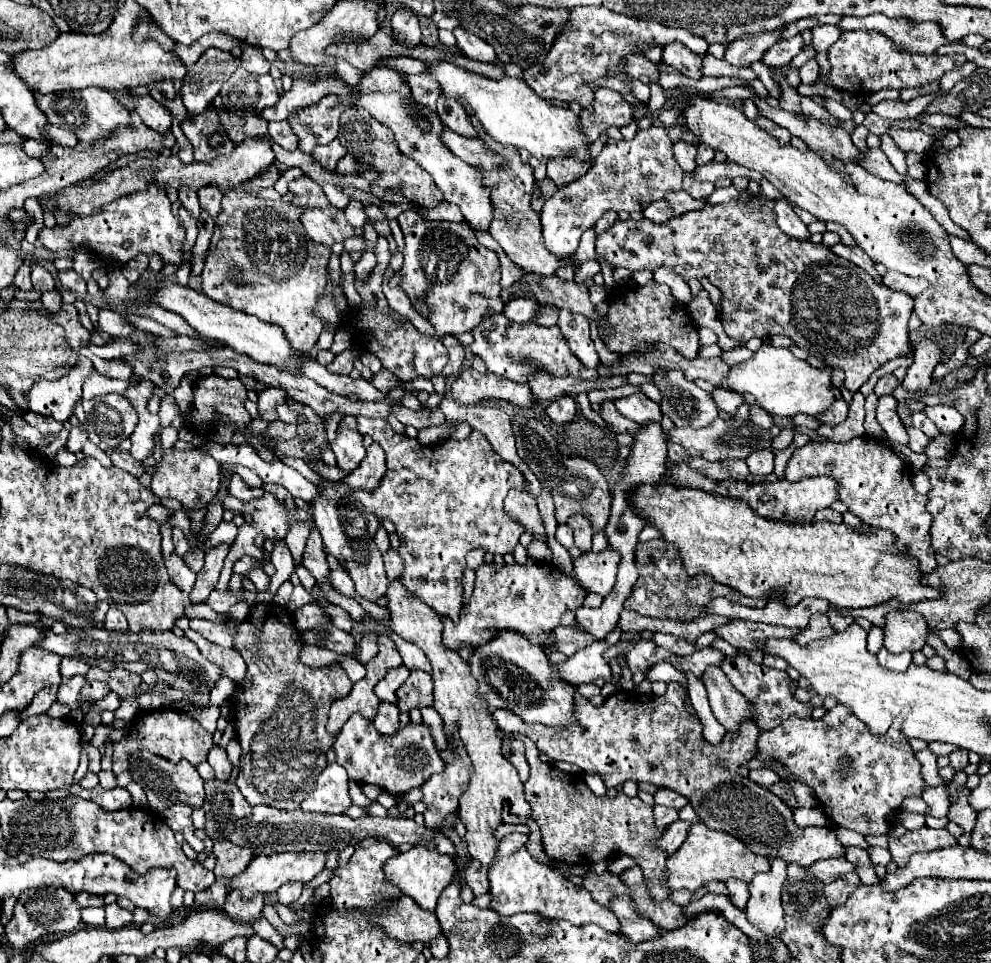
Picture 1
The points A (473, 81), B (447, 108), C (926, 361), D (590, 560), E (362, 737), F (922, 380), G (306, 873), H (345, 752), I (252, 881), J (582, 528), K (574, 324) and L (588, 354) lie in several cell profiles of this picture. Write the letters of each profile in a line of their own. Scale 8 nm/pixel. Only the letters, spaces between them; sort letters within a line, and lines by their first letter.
A
B
C F
D
E H
G I
J
K L

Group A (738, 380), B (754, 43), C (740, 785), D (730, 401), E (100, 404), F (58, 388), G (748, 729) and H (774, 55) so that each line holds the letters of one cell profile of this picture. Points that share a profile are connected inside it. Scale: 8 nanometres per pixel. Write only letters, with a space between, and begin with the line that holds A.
A
B
C G
D
E
F
H

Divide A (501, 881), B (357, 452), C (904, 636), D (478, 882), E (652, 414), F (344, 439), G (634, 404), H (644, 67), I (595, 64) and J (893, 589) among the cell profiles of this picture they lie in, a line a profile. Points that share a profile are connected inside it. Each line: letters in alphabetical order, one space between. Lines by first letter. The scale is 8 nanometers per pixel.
A
B F
C
D
E G
H
I
J

